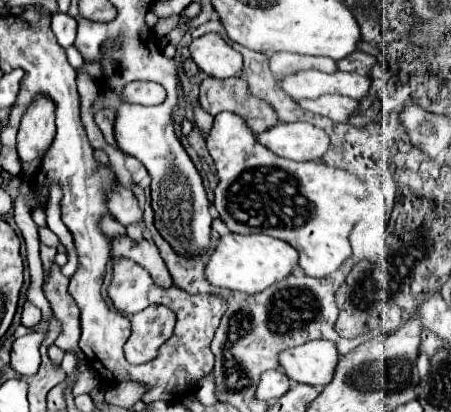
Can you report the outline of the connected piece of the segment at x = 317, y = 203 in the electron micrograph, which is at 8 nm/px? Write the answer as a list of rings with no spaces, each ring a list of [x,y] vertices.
[[[232,112],[216,116],[206,142],[220,178],[214,206],[232,232],[254,234],[262,230],[292,244],[300,254],[298,266],[314,278],[332,274],[352,254],[348,234],[360,216],[358,188],[364,188],[356,176],[322,162],[290,162],[276,156]]]

